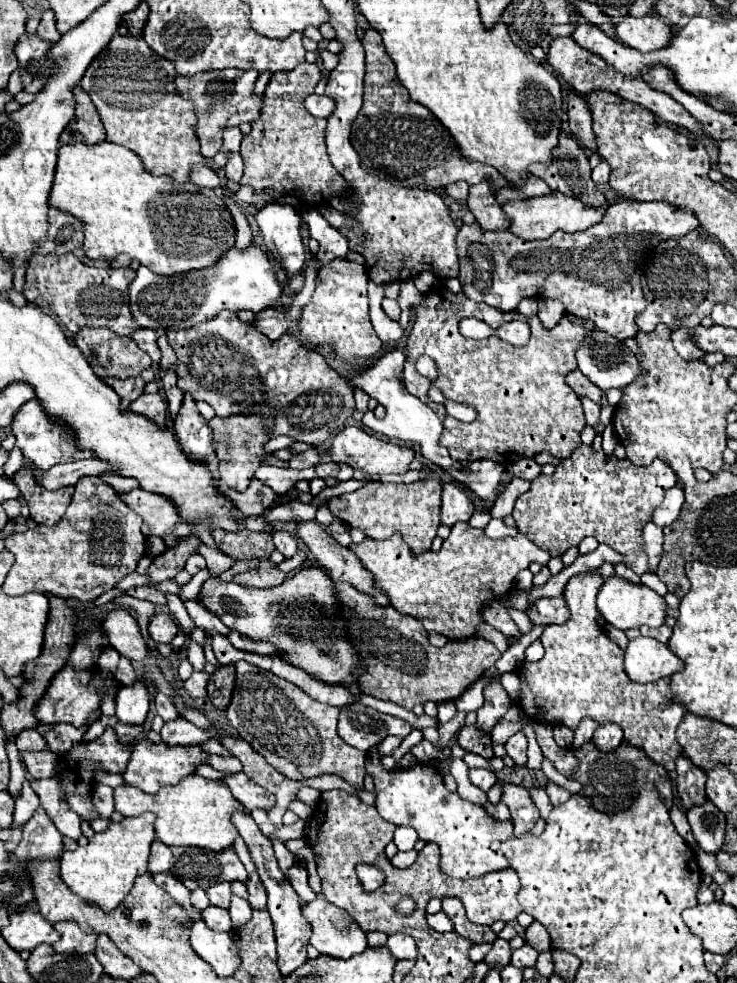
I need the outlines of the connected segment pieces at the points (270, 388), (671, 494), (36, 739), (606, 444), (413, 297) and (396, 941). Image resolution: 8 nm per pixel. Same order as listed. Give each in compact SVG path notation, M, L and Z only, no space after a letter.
M219 312L215 318L203 324L177 332L167 332L167 340L179 358L179 390L191 394L193 400L205 400L221 418L233 414L259 414L263 418L273 416L271 436L289 436L295 442L319 446L345 426L355 408L351 386L327 366L321 354L305 348L305 344L301 344L301 340L291 334L285 334L281 336L281 340L273 342L265 334L257 332L253 324L241 322L235 312Z
M675 486L675 488L669 488L665 492L665 500L663 504L653 512L653 524L657 526L667 526L667 524L673 524L679 516L679 510L683 506L683 488L681 486Z
M25 730L21 732L21 736L15 738L15 746L17 750L23 752L47 752L47 740L37 732L37 730Z
M608 425L602 433L602 449L607 455L611 455L617 443L618 438L613 425Z
M407 280L407 282L401 282L401 294L399 294L399 306L401 306L401 318L399 318L399 326L401 328L407 328L407 322L409 322L409 310L413 308L413 306L417 306L417 304L421 304L423 302L423 296L425 294L421 294L417 288L415 288L415 284L413 284L413 280Z
M399 932L399 934L389 936L387 948L397 960L417 960L417 946L409 934Z

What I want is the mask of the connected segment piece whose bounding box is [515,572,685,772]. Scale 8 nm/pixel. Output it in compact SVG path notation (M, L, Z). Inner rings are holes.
M585 572L585 576L575 576L575 580L569 580L565 586L565 602L571 610L571 618L561 624L561 626L547 626L541 634L541 642L545 646L545 656L539 662L523 664L519 668L519 694L517 694L517 704L521 712L531 720L531 722L545 722L549 726L567 726L571 730L577 728L577 724L583 718L593 718L595 722L603 724L617 724L621 726L625 740L631 746L637 746L647 754L649 760L655 764L663 766L665 770L673 772L675 770L675 760L683 752L681 744L675 738L675 730L681 724L685 710L677 708L677 704L669 704L669 678L661 678L657 682L649 684L633 684L623 670L623 650L607 638L607 634L601 630L595 622L597 618L597 608L595 608L595 596L597 588L601 588L603 576L595 572Z

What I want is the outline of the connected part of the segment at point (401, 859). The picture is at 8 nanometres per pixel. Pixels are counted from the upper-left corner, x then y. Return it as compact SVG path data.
M409 850L409 852L397 852L393 858L391 858L391 864L397 866L397 868L407 868L415 862L417 858L417 852L415 850Z

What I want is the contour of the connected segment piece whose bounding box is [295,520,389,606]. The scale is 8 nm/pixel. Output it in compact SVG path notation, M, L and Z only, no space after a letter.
M297 520L295 524L297 524L297 538L301 538L301 542L311 550L313 558L321 566L325 566L329 576L337 576L337 580L345 580L355 588L361 588L361 592L371 594L377 600L377 604L389 606L385 596L381 596L381 592L373 588L373 580L369 580L369 572L361 568L361 562L357 560L357 556L353 556L349 548L335 542L329 536L329 532L317 522Z

